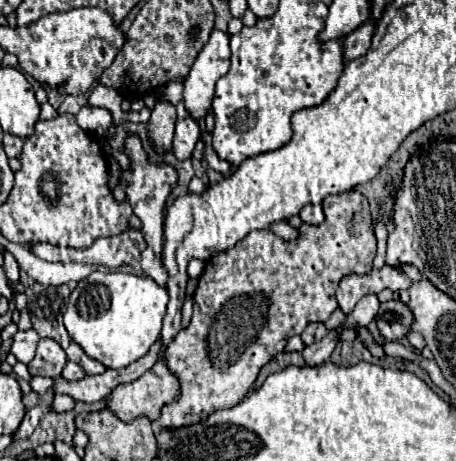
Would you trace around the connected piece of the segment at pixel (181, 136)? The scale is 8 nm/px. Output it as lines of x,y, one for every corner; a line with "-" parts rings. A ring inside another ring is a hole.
188,116
180,122
176,122
176,134
174,134
174,142
172,142
172,152
176,154
178,160
186,160
192,156
196,142
200,140
200,126
198,122

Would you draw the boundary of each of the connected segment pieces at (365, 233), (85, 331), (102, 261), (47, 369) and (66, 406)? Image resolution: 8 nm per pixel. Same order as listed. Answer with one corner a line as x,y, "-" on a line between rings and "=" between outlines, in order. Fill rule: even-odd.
358,190
324,198
326,220
320,226
302,224
296,242
284,242
274,232
250,232
236,248
212,256
198,278
194,292
194,314
186,330
178,332
166,348
164,360
168,370
180,382
180,394
162,408
160,426
178,428
208,418
214,410
238,404
254,386
262,366
266,366
278,352
280,344
294,334
302,334
310,322
326,322
336,310
336,288
350,276
364,276
372,270
376,256
376,236
368,200
=
96,270
72,290
64,312
64,326
70,338
82,346
90,358
102,362
106,368
124,368
146,356
160,338
166,304
168,290
146,274
136,276
=
126,230
120,236
100,238
84,250
56,248
52,244
32,244
32,252
48,262
80,262
108,268
116,268
122,264
130,264
132,260
138,260
142,250
144,238
140,236
140,230
=
44,338
38,342
38,350
34,360
28,364
28,370
32,376
48,376
56,378
62,374
68,358
62,346
50,338
=
56,394
56,396
54,396
54,402
52,402
52,408
54,408
56,412
68,412
68,410
74,410
74,398

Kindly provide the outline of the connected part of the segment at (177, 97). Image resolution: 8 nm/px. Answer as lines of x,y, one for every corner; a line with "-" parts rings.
176,80
174,84
166,84
164,98
170,100
172,104
178,104
182,100
182,92
184,92
184,84
182,84
182,80

